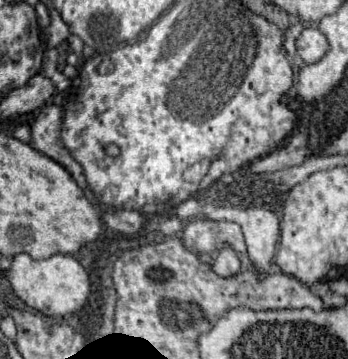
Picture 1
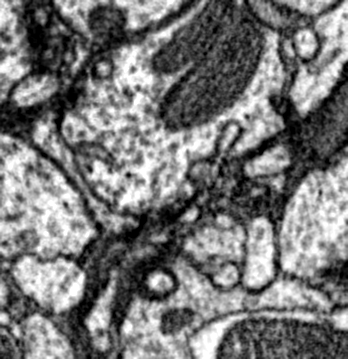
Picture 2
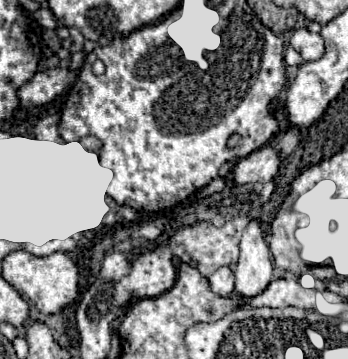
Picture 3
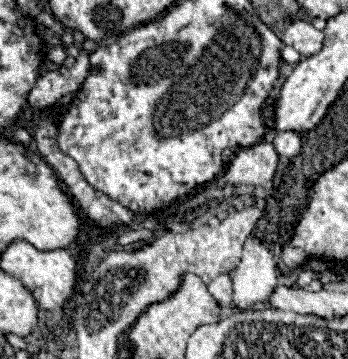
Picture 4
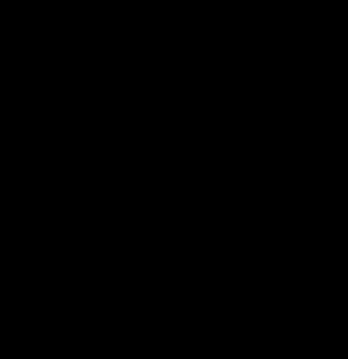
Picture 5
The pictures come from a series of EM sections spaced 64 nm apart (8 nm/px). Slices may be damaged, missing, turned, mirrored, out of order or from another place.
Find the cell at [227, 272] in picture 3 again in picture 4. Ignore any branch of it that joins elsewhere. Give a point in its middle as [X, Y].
[221, 288]

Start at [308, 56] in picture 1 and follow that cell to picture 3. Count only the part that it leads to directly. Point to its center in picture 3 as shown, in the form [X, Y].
[309, 45]

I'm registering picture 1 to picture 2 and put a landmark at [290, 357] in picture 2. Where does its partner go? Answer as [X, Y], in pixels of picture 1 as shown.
[291, 358]

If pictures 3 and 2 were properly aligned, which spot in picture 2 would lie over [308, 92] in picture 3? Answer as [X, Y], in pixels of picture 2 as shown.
[303, 91]

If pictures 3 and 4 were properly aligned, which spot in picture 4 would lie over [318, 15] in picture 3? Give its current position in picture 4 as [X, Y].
[317, 11]

